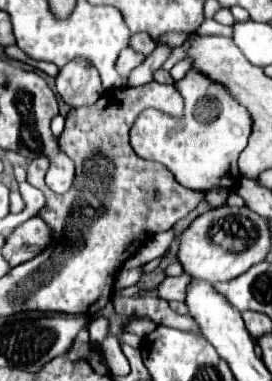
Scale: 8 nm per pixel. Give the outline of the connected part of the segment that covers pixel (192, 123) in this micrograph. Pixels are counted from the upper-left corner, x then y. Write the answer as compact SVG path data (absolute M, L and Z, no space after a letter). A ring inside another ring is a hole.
M193 68L185 74L183 80L177 82L177 90L181 92L185 100L185 114L181 120L175 120L163 112L155 110L143 110L141 116L135 120L131 128L131 146L141 156L143 160L153 160L163 164L173 178L189 188L189 190L211 190L215 186L227 186L231 188L235 180L239 178L239 168L237 168L237 158L241 150L247 146L247 138L251 134L251 116L237 104L237 98L227 90L221 88L221 84L213 84L207 76L201 76L201 72L193 72Z

